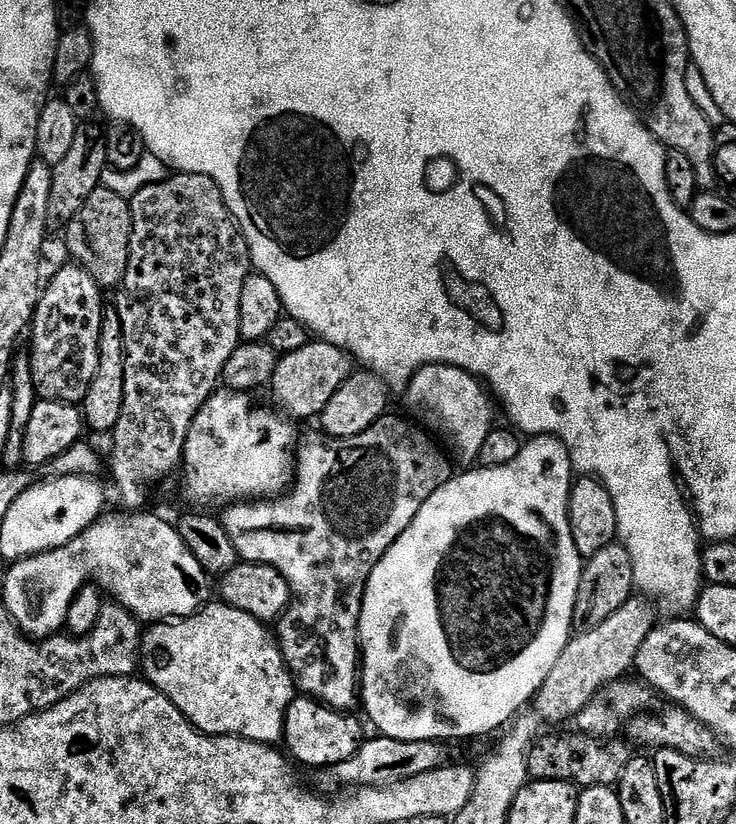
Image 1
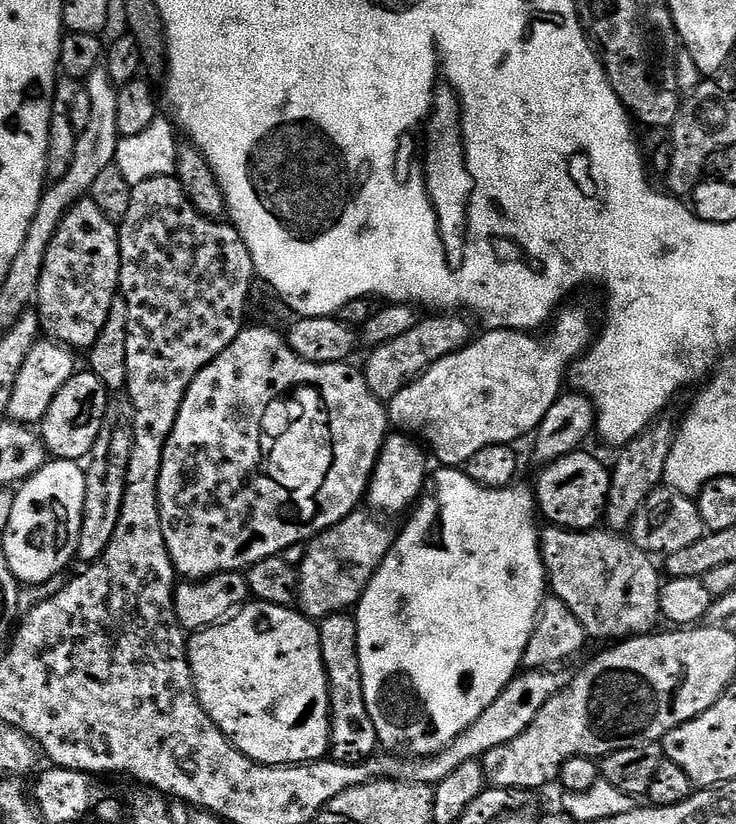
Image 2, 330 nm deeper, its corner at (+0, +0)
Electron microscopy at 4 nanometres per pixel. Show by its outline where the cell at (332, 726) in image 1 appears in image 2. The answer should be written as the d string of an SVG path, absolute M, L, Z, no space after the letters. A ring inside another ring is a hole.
M339 612L319 621L320 645L322 646L322 662L326 666L328 675L328 693L330 694L330 714L332 715L332 743L330 756L339 764L361 764L364 760L371 760L378 752L378 741L374 722L370 722L370 710L366 710L366 698L362 690L362 674L360 673L360 659L358 658L358 634L356 621L351 615Z

